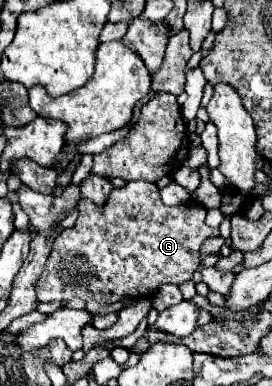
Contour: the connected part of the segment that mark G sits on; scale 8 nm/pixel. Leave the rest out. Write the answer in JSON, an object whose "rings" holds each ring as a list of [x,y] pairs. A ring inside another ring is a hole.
{"rings":[[[128,182],[122,188],[114,188],[102,208],[96,208],[90,200],[80,200],[76,224],[58,234],[44,274],[36,282],[38,300],[66,302],[72,296],[80,296],[82,300],[94,298],[102,304],[110,304],[112,300],[120,300],[120,296],[150,298],[162,284],[182,284],[192,280],[200,262],[200,244],[218,234],[214,228],[204,224],[204,218],[206,208],[200,204],[182,204],[166,210],[156,184],[152,182]]]}

